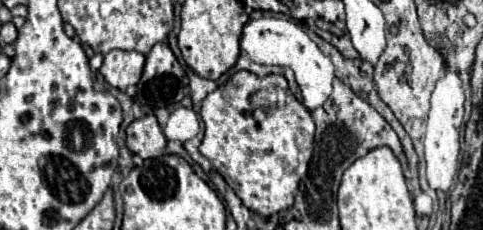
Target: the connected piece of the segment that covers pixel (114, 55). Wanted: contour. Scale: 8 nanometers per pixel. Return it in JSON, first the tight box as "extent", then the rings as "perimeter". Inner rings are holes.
{"extent":[100,49,146,91],"perimeter":[[[114,49],[104,57],[100,73],[112,87],[124,91],[126,87],[136,85],[140,81],[144,71],[144,61],[146,57],[138,51]]]}

